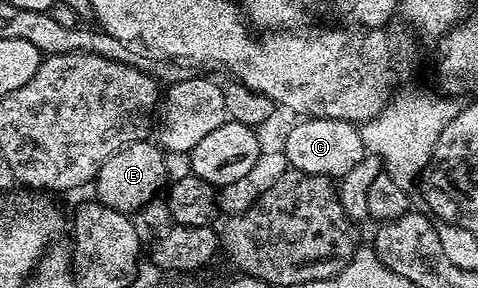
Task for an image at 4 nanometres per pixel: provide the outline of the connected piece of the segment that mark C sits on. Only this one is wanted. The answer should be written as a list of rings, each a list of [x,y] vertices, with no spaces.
[[[307,117],[295,120],[295,125],[286,133],[286,163],[289,168],[299,169],[308,175],[320,175],[340,179],[368,156],[368,142],[363,130],[355,122],[328,119],[327,117]]]

